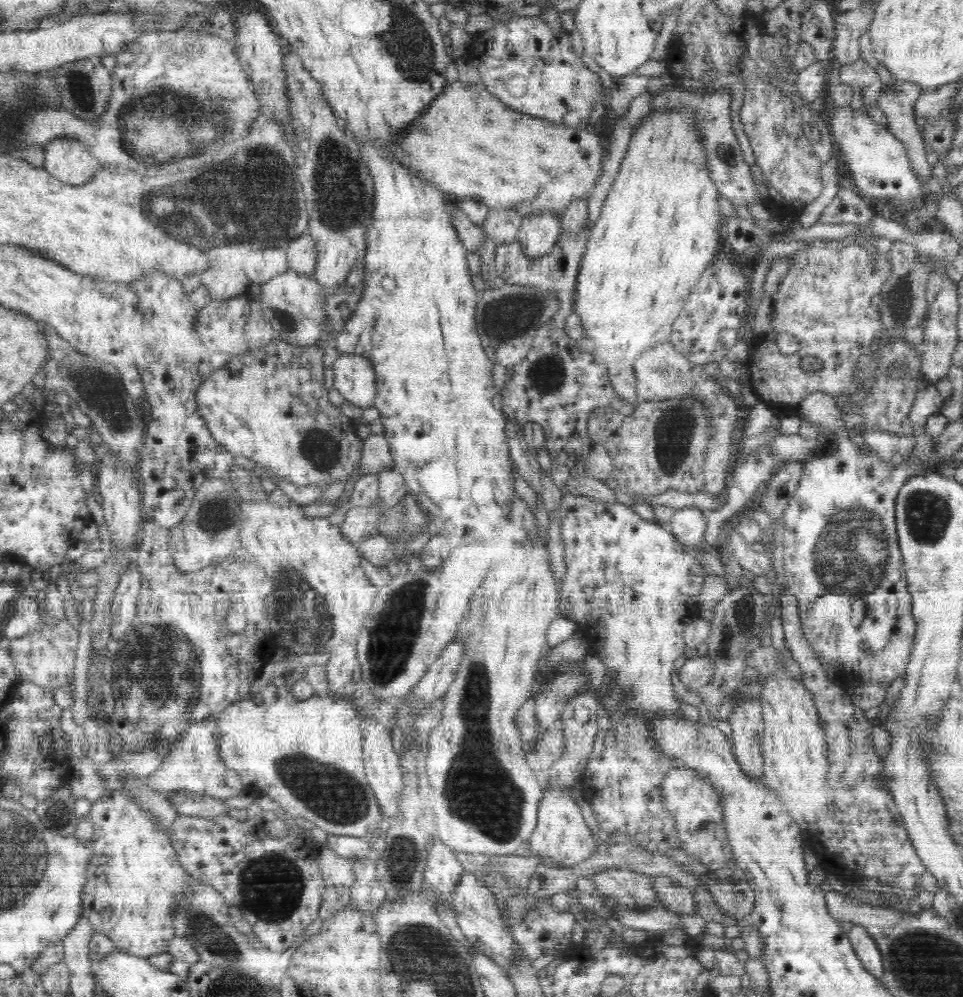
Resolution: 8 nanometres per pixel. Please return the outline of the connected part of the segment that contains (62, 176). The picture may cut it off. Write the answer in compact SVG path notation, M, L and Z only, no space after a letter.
M62 137L45 143L43 169L69 185L82 185L84 170L90 170L90 160L84 162L86 146L73 137Z

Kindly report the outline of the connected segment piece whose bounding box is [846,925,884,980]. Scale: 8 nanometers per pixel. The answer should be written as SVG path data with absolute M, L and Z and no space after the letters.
M855 925L846 936L849 937L854 947L854 952L862 961L863 967L868 970L868 972L871 972L872 976L882 980L884 974L883 964L875 940L866 933L864 928L858 925Z

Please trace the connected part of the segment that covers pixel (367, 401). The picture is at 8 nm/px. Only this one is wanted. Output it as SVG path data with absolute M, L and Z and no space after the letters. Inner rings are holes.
M340 354L333 364L334 386L346 402L365 409L373 407L377 381L372 363L356 354Z

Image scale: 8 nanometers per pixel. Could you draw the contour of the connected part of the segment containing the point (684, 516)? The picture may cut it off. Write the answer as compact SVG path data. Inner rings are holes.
M676 509L667 527L682 546L698 546L707 531L707 520L698 509Z

